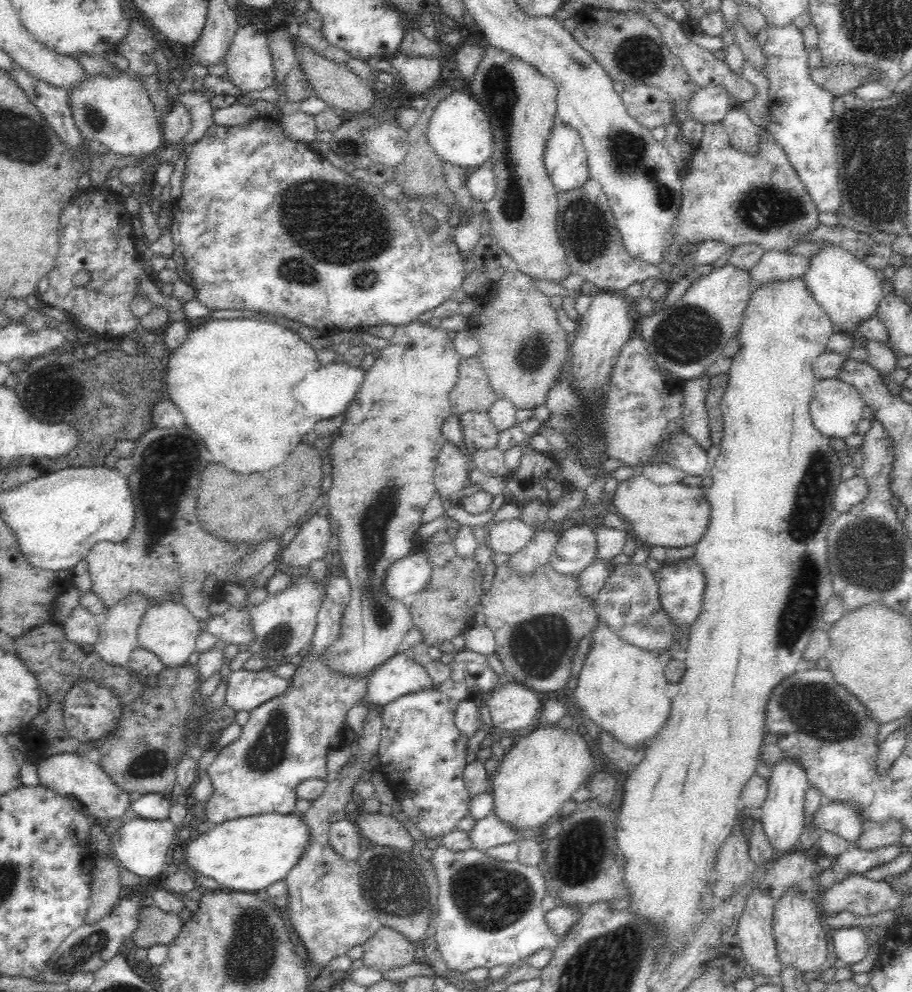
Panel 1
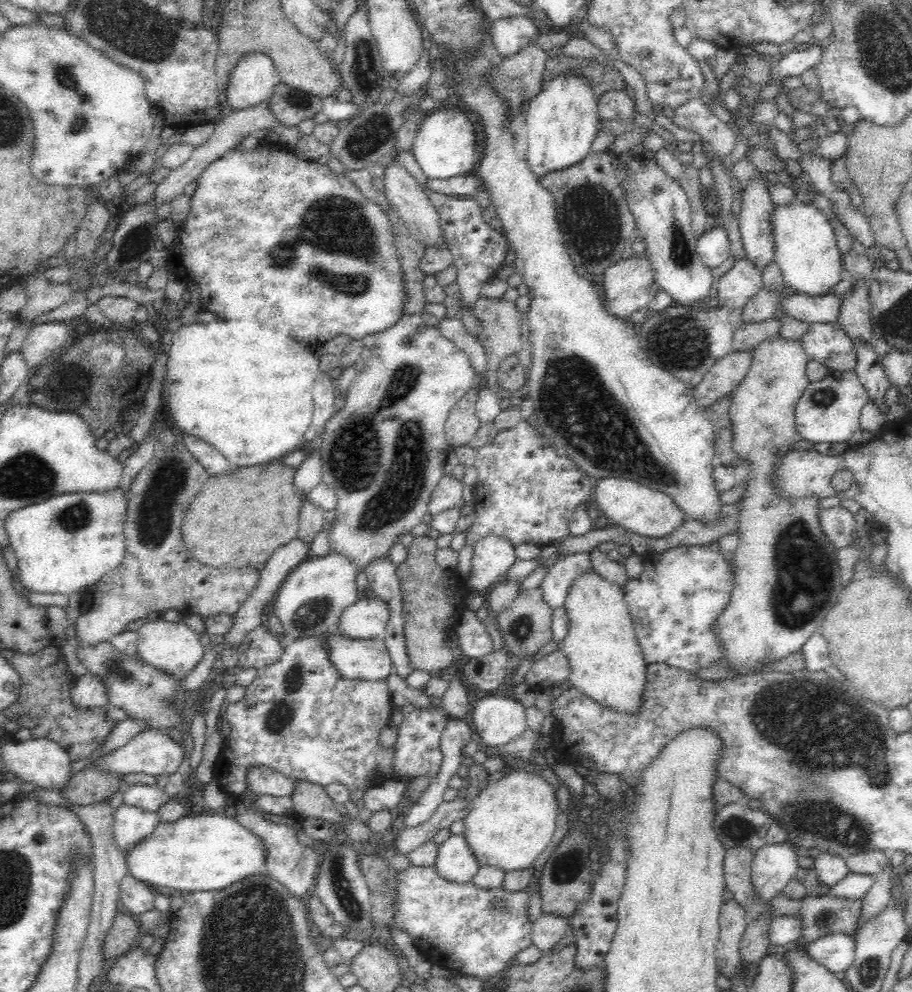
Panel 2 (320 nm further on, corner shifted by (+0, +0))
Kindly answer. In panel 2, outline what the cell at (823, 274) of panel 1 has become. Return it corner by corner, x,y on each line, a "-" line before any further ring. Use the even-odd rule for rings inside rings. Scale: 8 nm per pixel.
798,200
790,205
775,205
770,214
770,228
774,235
774,261
781,270
784,282
796,293
804,292
810,296
830,293
832,286
840,280
842,262
834,229
822,210

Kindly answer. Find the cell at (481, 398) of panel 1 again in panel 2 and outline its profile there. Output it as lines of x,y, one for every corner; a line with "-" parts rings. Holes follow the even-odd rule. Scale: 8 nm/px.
468,391
446,420
445,438
451,449
468,446
480,428
479,419
475,416
479,392

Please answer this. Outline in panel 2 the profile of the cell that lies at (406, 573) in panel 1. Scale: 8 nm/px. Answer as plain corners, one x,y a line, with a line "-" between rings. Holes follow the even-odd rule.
366,596
344,610
337,624
337,632
350,639
382,639
390,611
378,598

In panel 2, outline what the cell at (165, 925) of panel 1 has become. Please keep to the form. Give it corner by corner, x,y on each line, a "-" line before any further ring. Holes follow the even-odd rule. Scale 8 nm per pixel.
128,913
117,915
104,934
102,955
105,961
128,953
139,931
140,925
134,916

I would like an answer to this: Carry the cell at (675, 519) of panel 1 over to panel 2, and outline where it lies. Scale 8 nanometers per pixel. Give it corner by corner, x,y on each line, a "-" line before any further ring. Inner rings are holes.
626,478
594,480
592,503
607,518
609,524
620,525
632,533
651,538
667,536
670,532
679,530
682,522
686,521
686,515
682,515
682,511
666,493

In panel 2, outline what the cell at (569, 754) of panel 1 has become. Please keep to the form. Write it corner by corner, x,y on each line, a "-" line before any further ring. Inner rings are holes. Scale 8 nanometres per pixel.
540,767
534,771
514,770
505,774
498,782
490,784
481,790
474,798
470,798
470,810
462,818
464,828
462,835
472,851
472,856
478,861
480,867
494,867
500,871
510,872
530,869
537,862
537,858
550,844
556,830
556,816
558,816
558,803
552,786
542,778

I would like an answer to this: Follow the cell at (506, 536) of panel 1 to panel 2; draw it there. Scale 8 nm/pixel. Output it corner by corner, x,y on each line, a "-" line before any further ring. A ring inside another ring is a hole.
486,536
473,548
471,570
466,580
470,592
484,590
502,580
508,568
517,560
515,547
510,540
498,536

